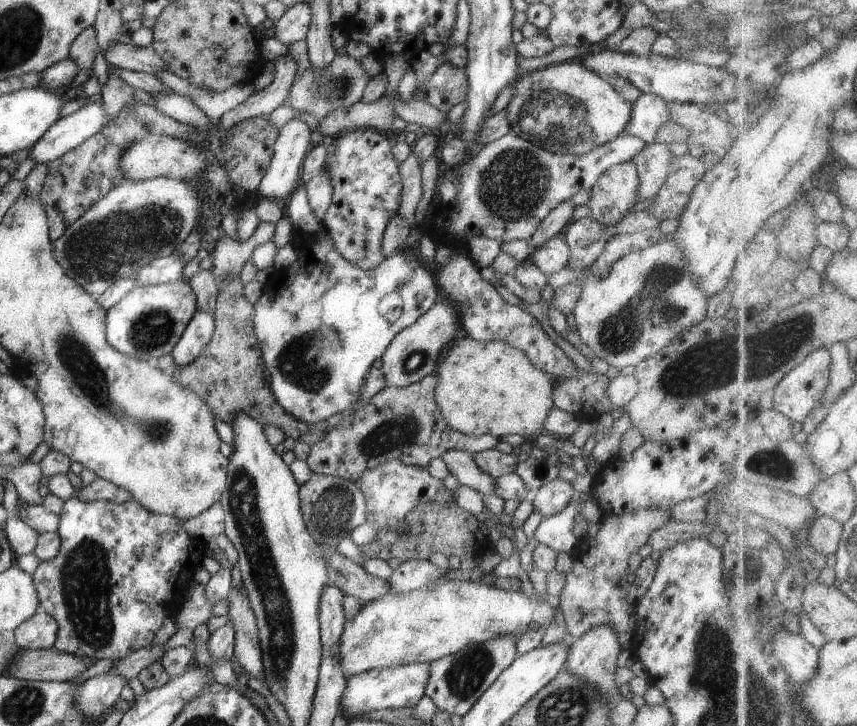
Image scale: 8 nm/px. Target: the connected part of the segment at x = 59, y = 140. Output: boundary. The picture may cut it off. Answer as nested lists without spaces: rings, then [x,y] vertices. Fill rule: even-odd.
[[[90,100],[76,112],[54,121],[29,150],[28,157],[37,163],[52,162],[98,134],[106,124],[108,118],[102,100]]]

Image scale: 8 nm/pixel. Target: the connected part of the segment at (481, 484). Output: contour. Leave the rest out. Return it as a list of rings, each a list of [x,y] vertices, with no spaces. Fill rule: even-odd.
[[[450,449],[444,452],[441,457],[449,472],[458,479],[460,485],[469,486],[480,494],[493,493],[495,477],[478,468],[470,451]]]

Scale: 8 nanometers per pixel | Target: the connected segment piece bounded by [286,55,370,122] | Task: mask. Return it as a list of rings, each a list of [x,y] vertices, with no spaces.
[[[337,55],[328,68],[315,71],[309,67],[302,77],[294,80],[293,85],[290,87],[290,100],[286,104],[294,110],[298,110],[298,112],[314,114],[320,122],[329,112],[360,102],[364,88],[369,80],[370,78],[360,61],[348,55]]]

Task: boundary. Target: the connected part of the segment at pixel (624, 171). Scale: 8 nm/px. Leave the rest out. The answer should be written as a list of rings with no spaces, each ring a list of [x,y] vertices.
[[[634,161],[611,166],[590,189],[591,217],[605,225],[613,225],[636,204],[639,176]]]

